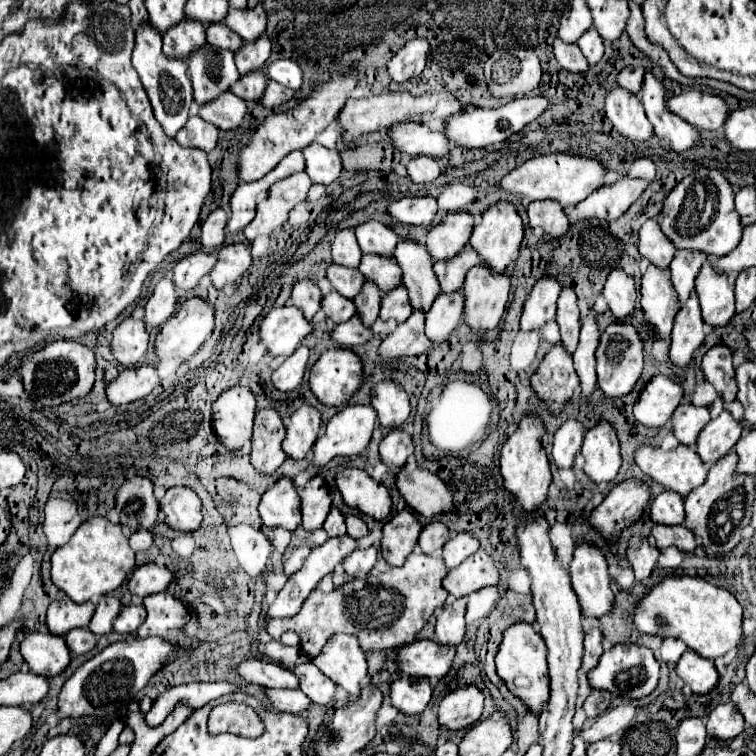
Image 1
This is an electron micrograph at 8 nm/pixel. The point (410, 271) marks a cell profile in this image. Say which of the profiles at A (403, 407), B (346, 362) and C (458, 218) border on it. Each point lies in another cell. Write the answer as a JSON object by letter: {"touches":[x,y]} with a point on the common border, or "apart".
{"A":"apart","B":"apart","C":{"touches":[429,254]}}

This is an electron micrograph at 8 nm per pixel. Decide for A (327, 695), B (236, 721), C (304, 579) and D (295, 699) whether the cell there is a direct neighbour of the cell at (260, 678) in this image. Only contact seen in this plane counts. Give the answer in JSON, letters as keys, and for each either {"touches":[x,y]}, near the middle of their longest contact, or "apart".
{"A":{"touches":[297,677]},"B":"apart","C":"apart","D":{"touches":[282,688]}}

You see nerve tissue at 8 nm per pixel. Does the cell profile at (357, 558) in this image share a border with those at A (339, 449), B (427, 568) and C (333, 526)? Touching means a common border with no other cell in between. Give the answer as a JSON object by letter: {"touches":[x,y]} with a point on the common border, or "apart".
{"A":"apart","B":{"touches":[365,577]},"C":"apart"}

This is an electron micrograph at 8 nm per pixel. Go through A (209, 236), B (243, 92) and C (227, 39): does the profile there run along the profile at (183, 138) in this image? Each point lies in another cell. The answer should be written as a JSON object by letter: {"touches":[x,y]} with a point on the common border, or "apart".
{"A":"apart","B":"apart","C":"apart"}

